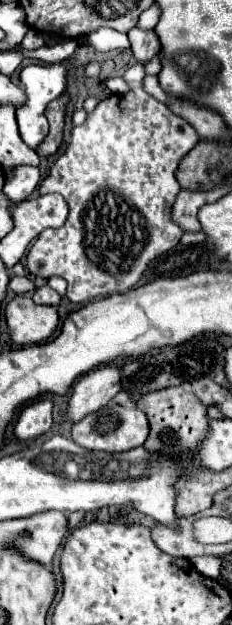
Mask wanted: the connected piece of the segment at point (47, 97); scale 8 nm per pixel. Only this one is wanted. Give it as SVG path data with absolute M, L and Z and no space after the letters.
M64 63L28 65L20 71L20 81L22 81L22 87L26 91L26 101L20 107L16 107L16 121L18 121L22 140L35 150L44 140L46 131L48 131L48 121L44 117L44 111L46 111L48 103L54 101L56 97L60 97L64 87L66 87L66 65Z

